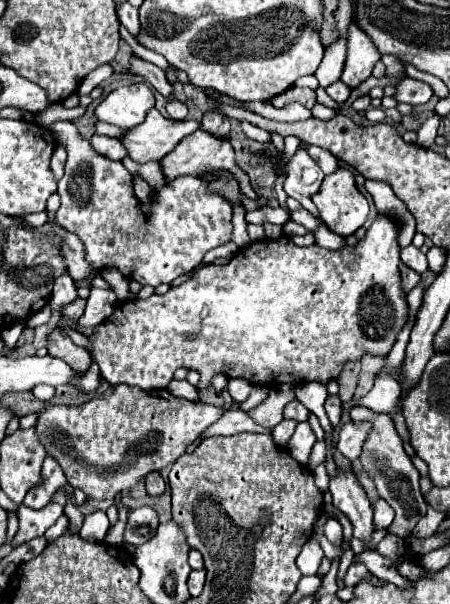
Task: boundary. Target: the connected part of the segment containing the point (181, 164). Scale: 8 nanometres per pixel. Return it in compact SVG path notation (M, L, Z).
M198 129L194 131L192 135L184 137L176 149L172 153L168 153L164 159L162 159L162 169L164 169L164 175L170 179L174 177L180 177L180 175L202 175L202 173L208 173L208 171L214 171L214 169L230 169L236 173L236 177L240 177L242 181L242 191L252 199L252 201L257 200L257 195L254 193L254 189L250 187L248 183L248 177L236 167L234 163L234 149L230 145L230 139L228 137L214 137L210 135L208 131L204 129Z

